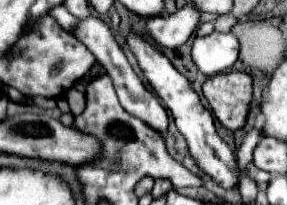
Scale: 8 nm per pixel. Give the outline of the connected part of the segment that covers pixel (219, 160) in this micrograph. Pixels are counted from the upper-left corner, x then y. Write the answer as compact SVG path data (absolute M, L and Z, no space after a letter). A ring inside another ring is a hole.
M131 33L127 37L127 43L131 47L131 51L135 53L147 81L151 83L151 87L157 91L157 95L161 97L161 101L165 103L165 107L169 107L169 111L173 113L175 125L177 129L183 133L183 137L187 139L189 151L195 157L195 161L201 165L201 169L211 175L211 179L215 179L223 189L233 189L239 183L239 167L235 161L235 155L231 151L231 147L217 135L215 131L215 123L213 123L213 115L201 105L199 95L191 89L187 77L183 77L173 65L171 61L153 45L147 43L145 39L141 39L139 35Z

